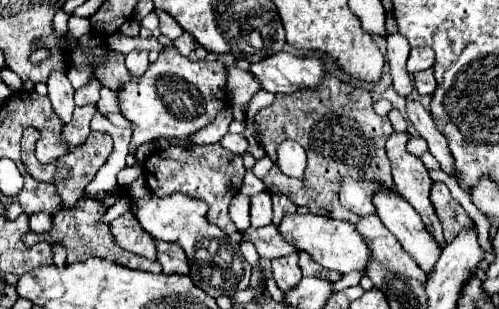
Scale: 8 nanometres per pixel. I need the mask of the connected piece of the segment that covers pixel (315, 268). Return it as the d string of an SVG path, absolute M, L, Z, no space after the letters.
M299 253L299 265L301 265L301 269L303 269L303 277L323 277L323 279L327 279L327 281L337 281L337 279L341 279L341 275L339 273L335 273L335 271L327 271L327 269L323 269L321 265L317 265L307 253Z

